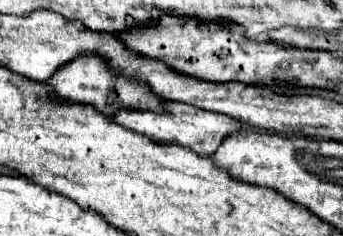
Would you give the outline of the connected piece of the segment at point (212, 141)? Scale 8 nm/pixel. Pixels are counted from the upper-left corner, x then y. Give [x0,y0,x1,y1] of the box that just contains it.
[112,100,244,156]

